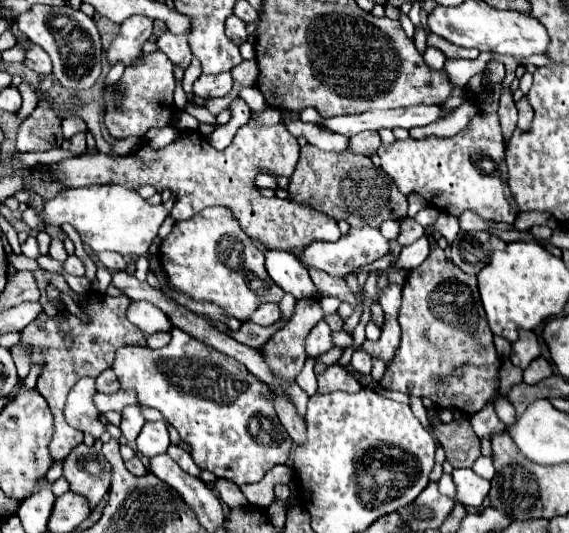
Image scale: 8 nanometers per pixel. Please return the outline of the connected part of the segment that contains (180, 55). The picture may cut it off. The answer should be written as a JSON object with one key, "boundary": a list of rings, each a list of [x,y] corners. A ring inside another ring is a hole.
{"boundary":[[[166,29],[166,31],[158,37],[156,45],[160,47],[162,53],[168,55],[168,59],[170,59],[174,65],[188,67],[188,65],[190,65],[190,59],[192,59],[192,51],[190,51],[190,45],[188,45],[188,35],[190,35],[190,33],[172,35],[172,33]]]}

